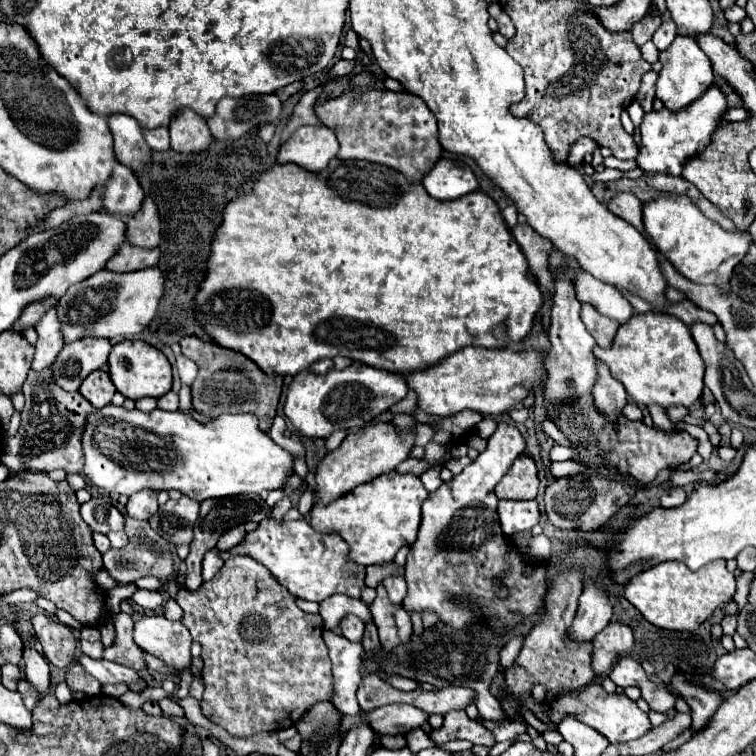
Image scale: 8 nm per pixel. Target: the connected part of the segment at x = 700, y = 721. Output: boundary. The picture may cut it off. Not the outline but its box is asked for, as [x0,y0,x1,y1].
[671,673,721,733]

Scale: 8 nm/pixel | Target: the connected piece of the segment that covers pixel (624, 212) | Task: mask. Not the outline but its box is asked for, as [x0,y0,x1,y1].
[607,191,647,237]

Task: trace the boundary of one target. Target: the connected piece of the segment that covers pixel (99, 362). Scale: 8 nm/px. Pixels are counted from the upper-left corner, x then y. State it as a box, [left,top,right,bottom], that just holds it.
[53,337,111,391]

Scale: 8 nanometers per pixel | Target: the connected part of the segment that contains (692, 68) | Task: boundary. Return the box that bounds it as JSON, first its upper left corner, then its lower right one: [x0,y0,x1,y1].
[655,35,715,111]

